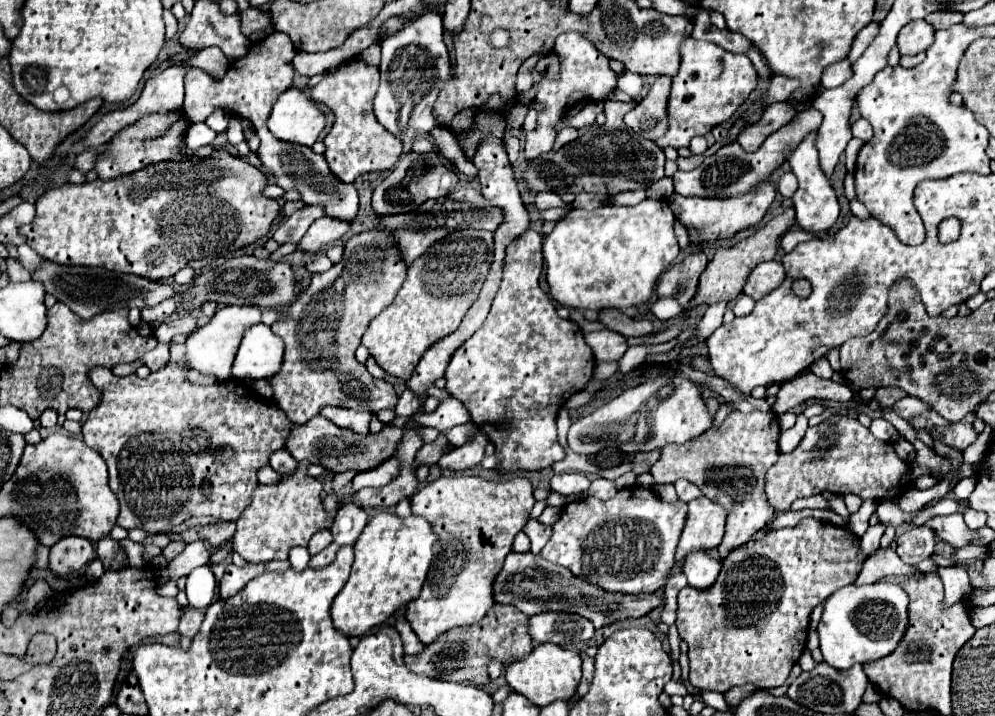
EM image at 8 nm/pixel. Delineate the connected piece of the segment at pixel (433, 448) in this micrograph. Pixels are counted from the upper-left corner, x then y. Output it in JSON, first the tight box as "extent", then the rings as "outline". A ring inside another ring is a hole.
{"extent":[416,435,446,469],"outline":[[[440,435],[438,441],[424,445],[424,447],[420,449],[420,453],[416,455],[416,469],[418,469],[420,465],[428,465],[428,467],[430,467],[430,465],[436,465],[436,461],[442,457],[440,449],[444,447],[444,441],[446,441],[446,437]]]}

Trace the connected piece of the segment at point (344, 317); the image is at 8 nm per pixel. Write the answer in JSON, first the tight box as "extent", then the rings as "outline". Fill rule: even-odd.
{"extent":[270,229,406,424],"outline":[[[368,229],[354,237],[350,237],[344,245],[344,255],[338,263],[334,263],[328,271],[316,273],[310,285],[296,297],[294,305],[288,305],[280,319],[272,325],[272,331],[282,337],[286,351],[284,351],[284,365],[278,375],[270,379],[274,389],[274,401],[294,423],[304,424],[324,405],[340,405],[348,409],[362,409],[370,413],[378,413],[380,409],[394,409],[396,407],[396,391],[390,383],[374,379],[364,365],[360,365],[354,357],[354,351],[360,345],[364,331],[372,317],[384,311],[396,297],[398,289],[406,279],[406,265],[400,261],[400,253],[396,253],[396,245],[392,245],[392,237],[384,233],[384,229]],[[306,357],[338,357],[336,361],[306,361]]]}

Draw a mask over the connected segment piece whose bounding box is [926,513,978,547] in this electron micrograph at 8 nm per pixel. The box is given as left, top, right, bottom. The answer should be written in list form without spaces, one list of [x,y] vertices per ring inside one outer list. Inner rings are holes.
[[[960,513],[952,515],[936,515],[926,521],[926,527],[930,527],[934,533],[938,533],[940,539],[950,543],[952,547],[966,547],[978,531],[970,531],[962,519]]]

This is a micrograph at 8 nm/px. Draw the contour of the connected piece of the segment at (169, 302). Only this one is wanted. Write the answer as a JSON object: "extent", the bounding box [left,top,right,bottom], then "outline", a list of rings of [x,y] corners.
{"extent":[140,299,176,323],"outline":[[[164,299],[160,305],[142,309],[140,313],[142,313],[142,321],[146,321],[146,323],[162,323],[162,321],[168,319],[174,311],[176,311],[176,301],[174,301],[174,299]]]}

